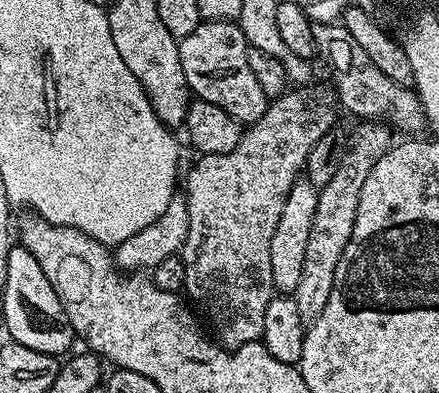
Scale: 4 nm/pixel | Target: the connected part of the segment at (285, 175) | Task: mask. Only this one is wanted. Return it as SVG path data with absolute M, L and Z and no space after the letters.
M303 89L295 90L301 91L299 93L294 90L288 90L268 102L262 117L244 130L237 149L229 149L229 153L199 155L196 163L185 171L189 233L185 233L185 245L181 252L185 265L183 291L197 308L198 314L211 322L210 330L216 336L220 335L218 338L222 346L228 349L262 340L265 305L269 305L276 294L273 268L269 262L269 241L273 241L277 221L281 221L289 189L293 189L295 182L304 174L313 145L317 145L323 134L336 126L335 111L325 96L306 95Z

